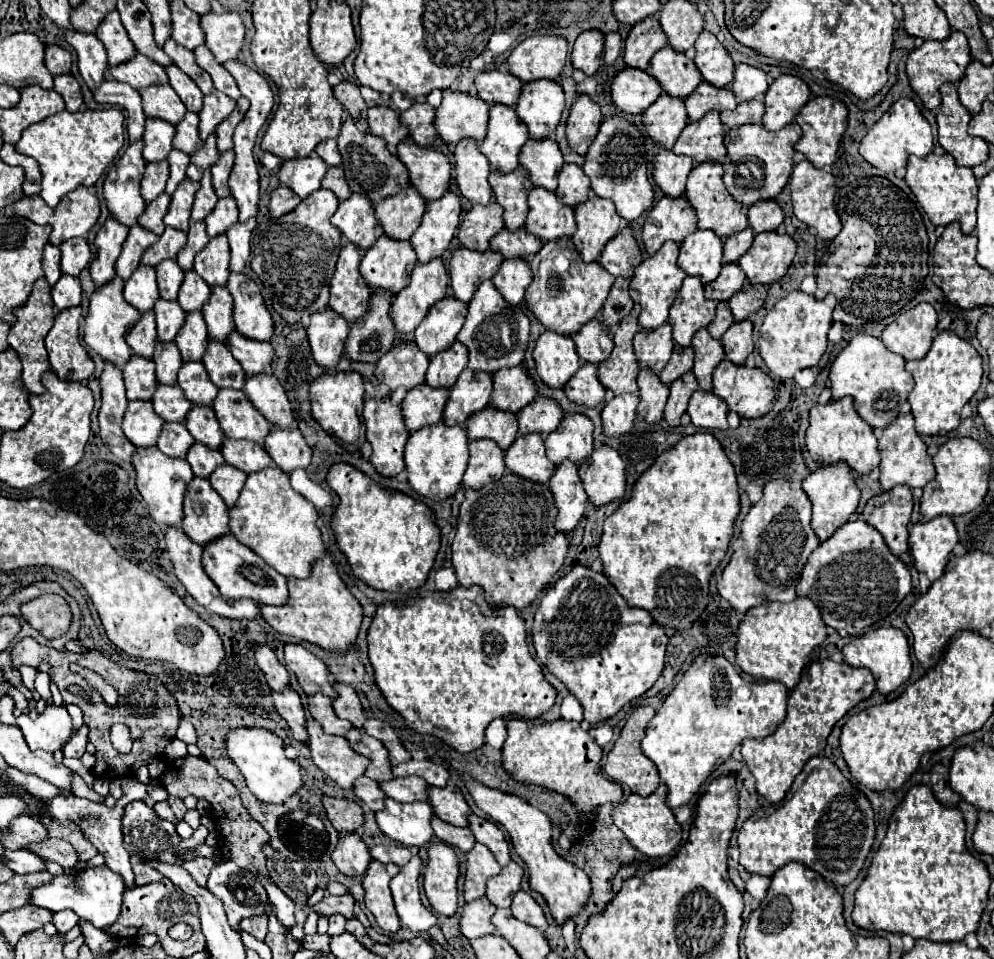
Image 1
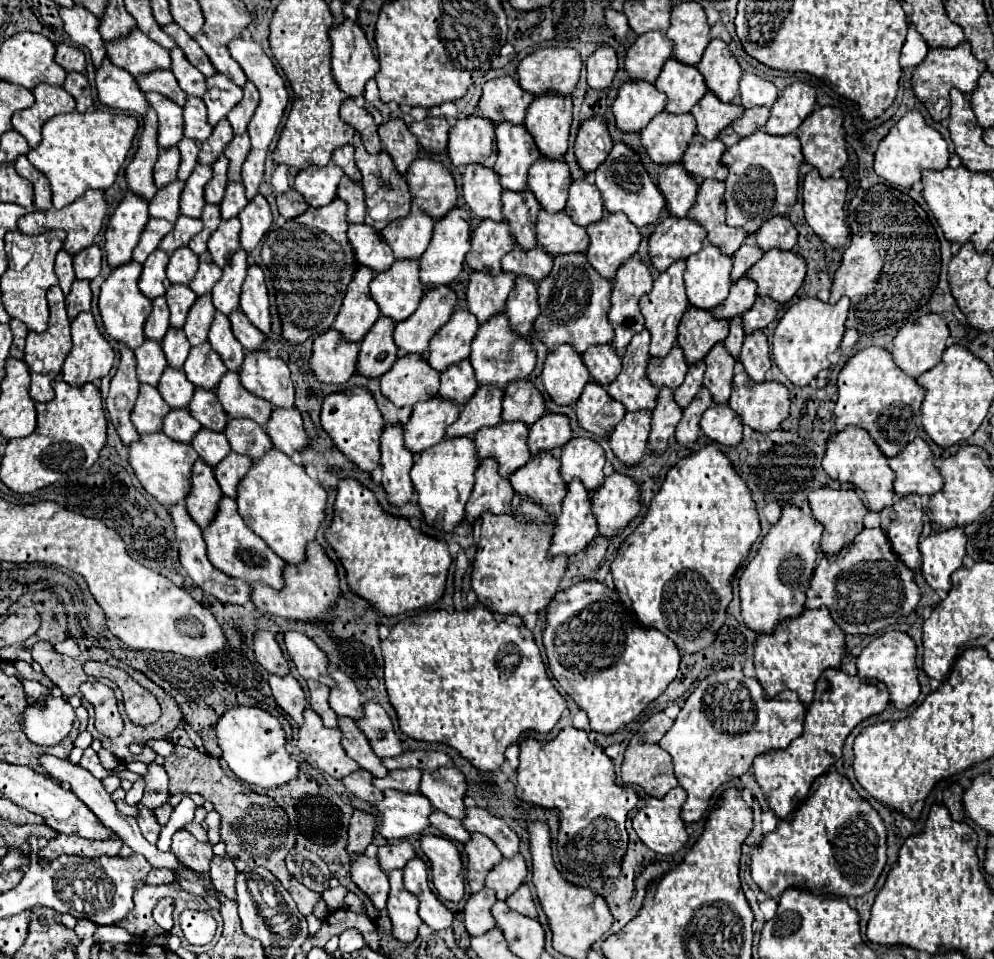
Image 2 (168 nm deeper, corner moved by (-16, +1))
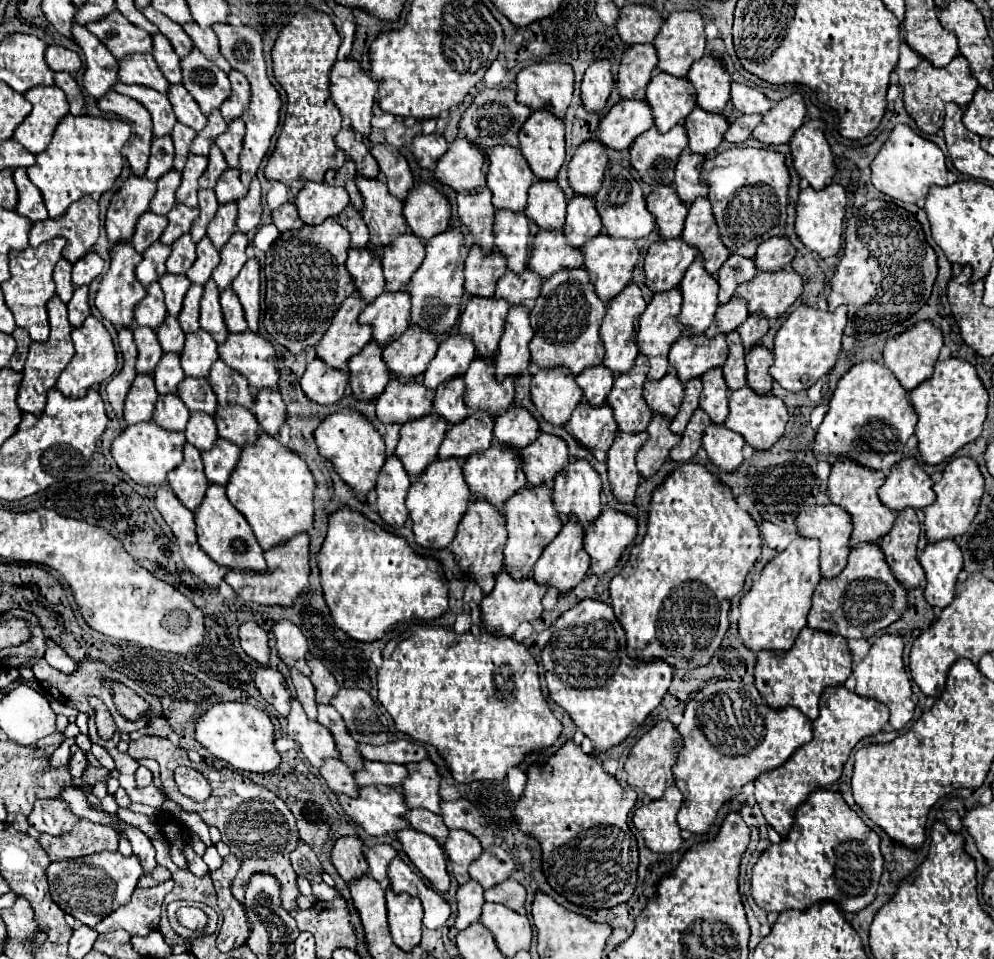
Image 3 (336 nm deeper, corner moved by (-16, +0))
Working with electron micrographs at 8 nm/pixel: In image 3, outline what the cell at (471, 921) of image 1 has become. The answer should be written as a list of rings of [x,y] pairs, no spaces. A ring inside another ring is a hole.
[[[468,881],[458,887],[456,891],[456,901],[458,901],[458,915],[456,915],[456,929],[462,931],[466,929],[472,921],[480,919],[480,909],[484,905],[484,889],[476,881]]]

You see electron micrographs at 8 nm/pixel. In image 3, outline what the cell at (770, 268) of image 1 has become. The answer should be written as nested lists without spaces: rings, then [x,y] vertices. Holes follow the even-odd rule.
[[[792,269],[780,273],[758,273],[752,281],[740,285],[734,297],[748,303],[750,313],[760,313],[768,321],[780,319],[802,295],[802,277]]]

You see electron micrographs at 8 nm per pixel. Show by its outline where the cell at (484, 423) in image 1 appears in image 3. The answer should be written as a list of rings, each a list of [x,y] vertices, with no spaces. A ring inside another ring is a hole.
[[[494,443],[492,449],[486,449],[484,453],[476,453],[464,461],[464,481],[470,489],[470,501],[488,501],[498,511],[504,507],[504,503],[518,493],[518,489],[524,487],[524,471],[520,465],[520,457],[512,447]]]

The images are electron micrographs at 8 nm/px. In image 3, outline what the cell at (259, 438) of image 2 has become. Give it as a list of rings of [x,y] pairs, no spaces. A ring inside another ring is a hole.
[[[218,405],[214,421],[218,427],[218,435],[240,447],[244,443],[250,443],[258,435],[258,421],[254,413],[240,405]]]

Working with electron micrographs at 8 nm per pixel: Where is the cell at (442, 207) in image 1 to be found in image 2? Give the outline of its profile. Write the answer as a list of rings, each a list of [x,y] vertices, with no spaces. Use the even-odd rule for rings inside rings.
[[[452,208],[444,218],[436,220],[434,224],[434,236],[426,248],[426,252],[420,258],[420,280],[426,286],[438,286],[438,284],[450,284],[462,270],[466,252],[470,250],[470,212],[466,208]]]

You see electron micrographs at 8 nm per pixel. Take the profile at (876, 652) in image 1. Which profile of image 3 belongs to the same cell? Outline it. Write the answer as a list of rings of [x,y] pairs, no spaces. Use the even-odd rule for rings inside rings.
[[[882,635],[878,637],[868,655],[854,667],[854,677],[856,677],[856,689],[854,693],[860,697],[870,697],[876,699],[880,703],[884,703],[890,709],[890,725],[900,731],[906,727],[906,723],[912,719],[914,715],[914,703],[912,703],[912,687],[910,687],[910,679],[906,675],[904,669],[904,661],[902,661],[902,653],[904,653],[904,641],[900,635]]]

